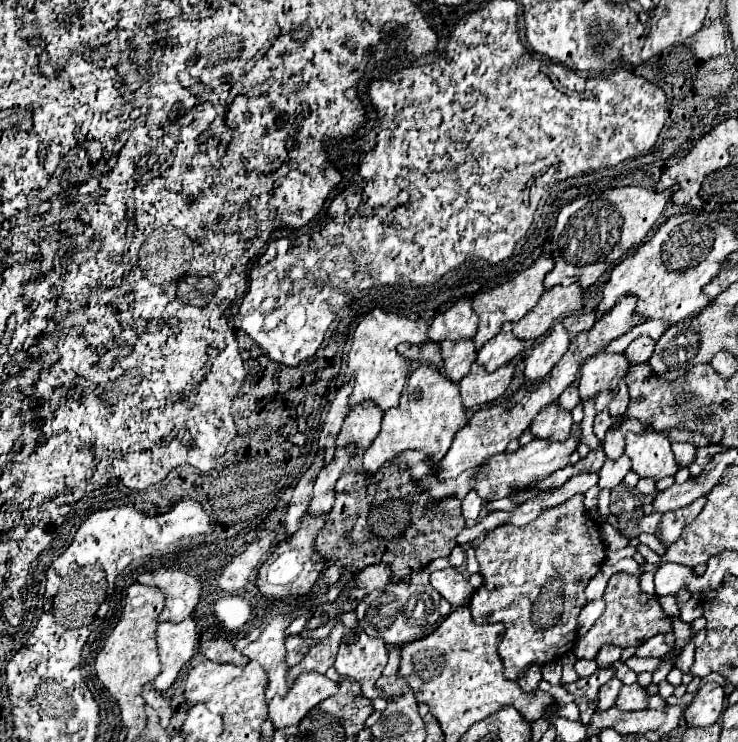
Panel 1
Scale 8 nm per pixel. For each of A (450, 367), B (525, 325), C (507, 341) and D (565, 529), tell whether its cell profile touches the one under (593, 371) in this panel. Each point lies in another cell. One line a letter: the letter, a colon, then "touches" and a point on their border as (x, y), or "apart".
A: apart
B: apart
C: apart
D: apart

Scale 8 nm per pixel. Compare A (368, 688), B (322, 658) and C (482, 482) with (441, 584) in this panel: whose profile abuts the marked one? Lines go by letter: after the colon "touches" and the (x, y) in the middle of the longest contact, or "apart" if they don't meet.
A: apart
B: apart
C: apart

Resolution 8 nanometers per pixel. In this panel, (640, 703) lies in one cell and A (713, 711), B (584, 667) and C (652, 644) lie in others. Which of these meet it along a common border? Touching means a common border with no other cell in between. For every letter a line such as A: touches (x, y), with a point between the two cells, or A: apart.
A: apart
B: apart
C: apart

